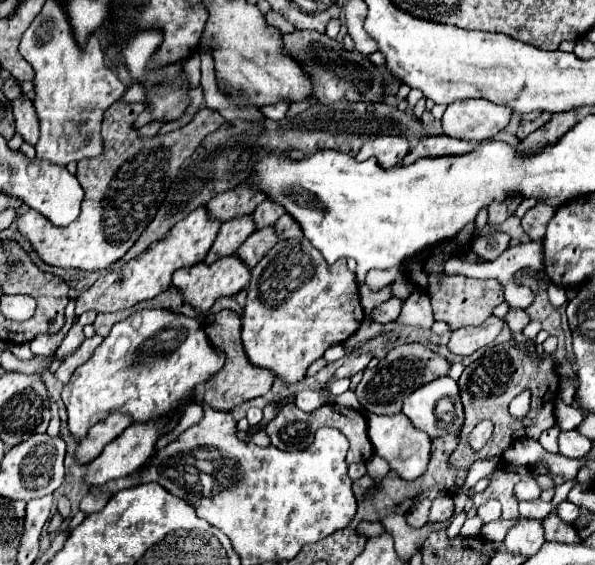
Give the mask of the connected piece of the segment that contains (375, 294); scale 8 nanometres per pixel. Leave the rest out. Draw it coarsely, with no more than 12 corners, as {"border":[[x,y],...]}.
{"border":[[360,285],[360,305],[366,313],[392,297],[390,291],[370,291]]}

